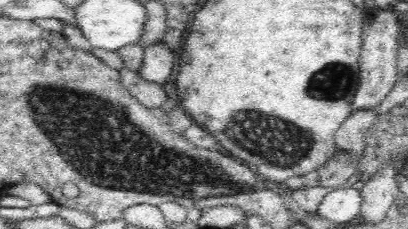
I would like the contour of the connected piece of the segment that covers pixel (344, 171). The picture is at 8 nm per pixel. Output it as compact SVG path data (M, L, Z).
M378 107L353 111L334 136L335 154L318 168L319 186L330 190L347 183L358 172L358 164L366 145L366 132L375 122Z

